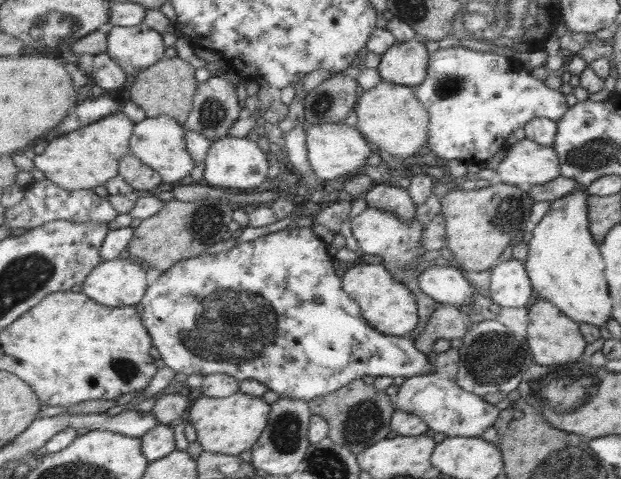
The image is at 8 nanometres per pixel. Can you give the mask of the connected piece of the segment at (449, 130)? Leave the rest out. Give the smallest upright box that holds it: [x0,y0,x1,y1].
[414,47,570,164]

